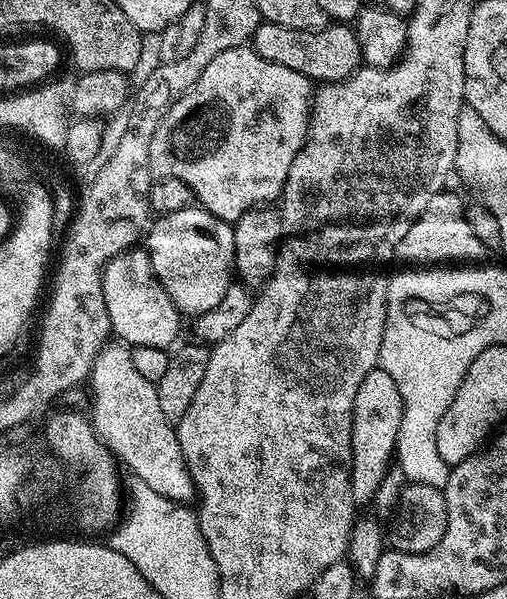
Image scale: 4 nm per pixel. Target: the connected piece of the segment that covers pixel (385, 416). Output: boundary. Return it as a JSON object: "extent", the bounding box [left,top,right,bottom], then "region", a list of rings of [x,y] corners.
{"extent":[350,368,402,503],"region":[[[375,368],[364,376],[360,388],[356,388],[352,412],[352,464],[350,487],[355,503],[373,503],[374,493],[380,486],[385,472],[392,465],[398,444],[398,429],[402,419],[402,401],[396,388],[396,380],[381,368]]]}

